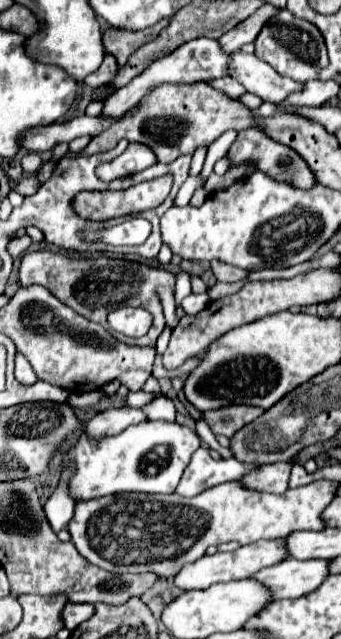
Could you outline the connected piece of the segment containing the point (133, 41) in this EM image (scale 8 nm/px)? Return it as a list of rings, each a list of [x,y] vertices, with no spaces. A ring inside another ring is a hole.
[[[161,19],[151,29],[143,29],[139,33],[121,31],[121,29],[109,29],[109,31],[103,33],[103,49],[105,49],[105,53],[111,53],[117,59],[119,65],[125,65],[125,61],[129,59],[129,55],[133,51],[137,51],[145,43],[153,41],[159,35],[159,31],[165,29],[167,25],[169,25],[169,19]]]

